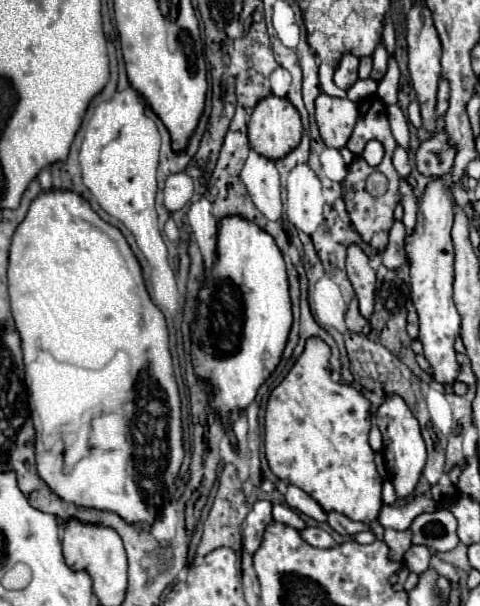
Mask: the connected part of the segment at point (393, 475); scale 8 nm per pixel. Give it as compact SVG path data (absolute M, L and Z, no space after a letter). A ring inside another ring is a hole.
M385 396L383 404L379 406L377 414L373 416L373 422L383 434L383 450L381 452L383 452L385 462L387 462L389 480L395 486L395 494L399 498L407 498L415 492L415 486L421 478L425 458L427 458L425 442L423 442L421 430L419 430L419 422L399 396Z

